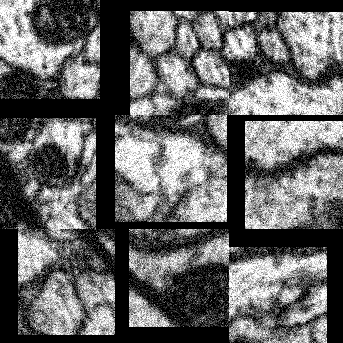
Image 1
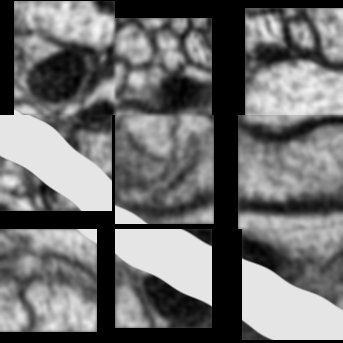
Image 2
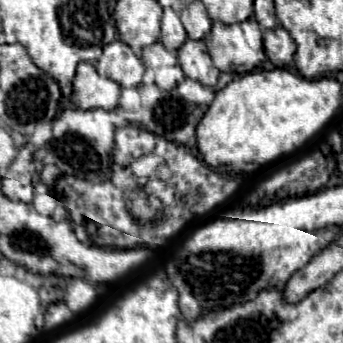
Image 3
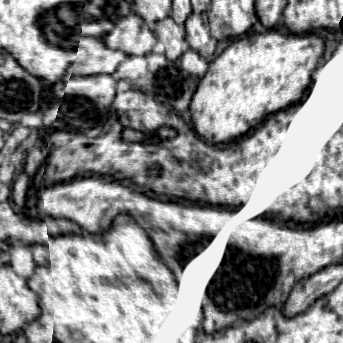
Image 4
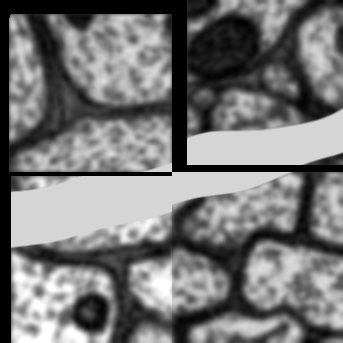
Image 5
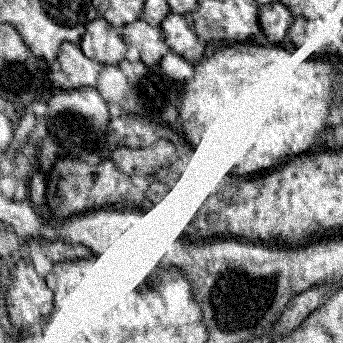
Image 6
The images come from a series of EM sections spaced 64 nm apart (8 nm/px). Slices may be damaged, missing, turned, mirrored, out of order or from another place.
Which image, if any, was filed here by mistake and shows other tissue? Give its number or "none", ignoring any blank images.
5

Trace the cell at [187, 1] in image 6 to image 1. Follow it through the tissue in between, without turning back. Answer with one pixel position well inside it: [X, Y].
[208, 30]

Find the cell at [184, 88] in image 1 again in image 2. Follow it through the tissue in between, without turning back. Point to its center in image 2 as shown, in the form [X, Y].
[170, 48]

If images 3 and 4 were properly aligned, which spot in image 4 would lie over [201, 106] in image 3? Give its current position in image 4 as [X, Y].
[200, 77]

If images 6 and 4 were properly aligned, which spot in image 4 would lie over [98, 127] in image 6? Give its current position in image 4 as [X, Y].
[102, 103]

